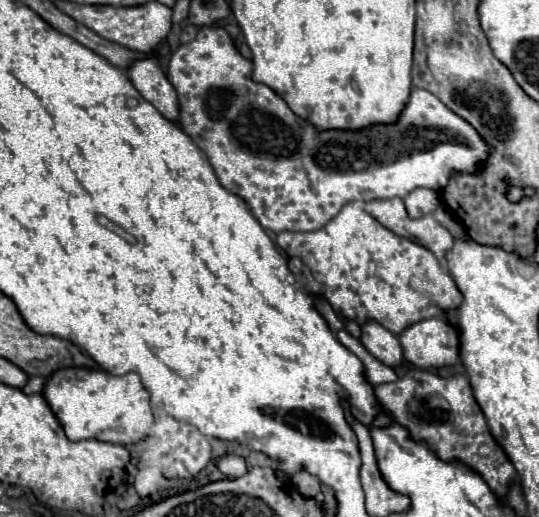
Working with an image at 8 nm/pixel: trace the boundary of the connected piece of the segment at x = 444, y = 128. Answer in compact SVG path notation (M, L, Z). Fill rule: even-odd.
M202 27L194 41L180 45L170 59L168 81L178 93L180 127L206 153L222 187L242 197L252 209L254 217L260 221L260 225L274 233L322 229L322 225L326 225L332 217L338 215L344 203L354 199L370 201L406 197L418 187L426 187L440 193L448 185L452 175L472 175L482 171L490 155L488 143L482 141L482 135L466 119L446 109L446 105L442 105L442 101L438 101L438 97L434 97L430 91L418 87L412 87L398 121L390 125L368 125L358 131L314 129L314 125L294 115L278 93L274 93L268 85L256 83L252 79L252 61L238 53L228 31L222 27ZM224 87L228 113L226 119L220 119L224 115L220 115L220 105L214 103L212 95L218 93L216 97L220 97Z

